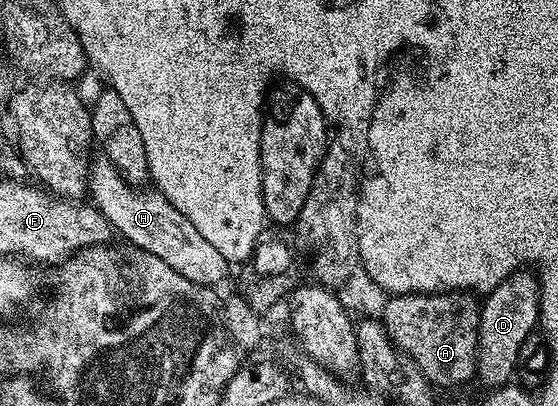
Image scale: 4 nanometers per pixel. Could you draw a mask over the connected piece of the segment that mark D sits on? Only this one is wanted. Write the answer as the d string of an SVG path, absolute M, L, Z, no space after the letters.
M520 270L505 278L501 286L486 293L479 310L479 363L477 376L484 380L488 389L502 388L504 384L512 383L516 379L515 367L517 354L521 350L521 342L529 338L531 332L536 331L541 320L541 297L539 294L539 278L534 271Z

